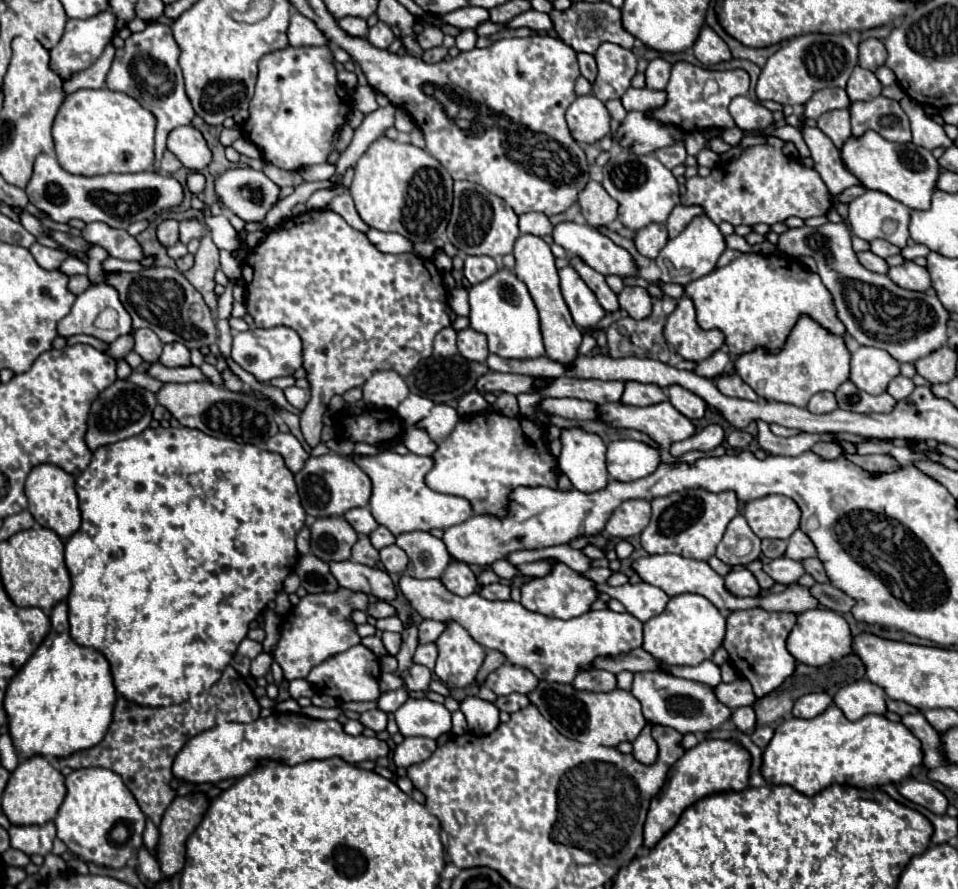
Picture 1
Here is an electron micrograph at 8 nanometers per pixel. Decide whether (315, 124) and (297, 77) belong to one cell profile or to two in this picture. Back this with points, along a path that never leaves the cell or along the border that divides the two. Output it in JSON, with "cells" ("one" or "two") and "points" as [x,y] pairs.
{"cells":"one","points":[[305,116]]}

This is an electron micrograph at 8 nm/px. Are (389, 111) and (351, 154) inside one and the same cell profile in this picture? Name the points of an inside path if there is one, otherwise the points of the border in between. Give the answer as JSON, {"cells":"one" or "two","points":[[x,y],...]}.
{"cells":"one","points":[[366,128]]}

